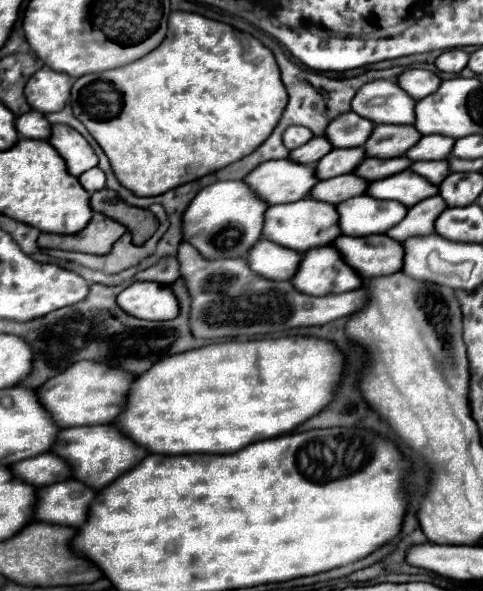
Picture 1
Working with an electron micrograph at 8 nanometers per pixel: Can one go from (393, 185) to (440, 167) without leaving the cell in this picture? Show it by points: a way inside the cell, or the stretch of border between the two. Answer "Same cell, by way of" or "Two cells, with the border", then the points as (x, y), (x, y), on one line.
Two cells, with the border (409, 169), (412, 170), (413, 173), (420, 174), (421, 177), (424, 177), (426, 180), (429, 180), (433, 185), (439, 186)

